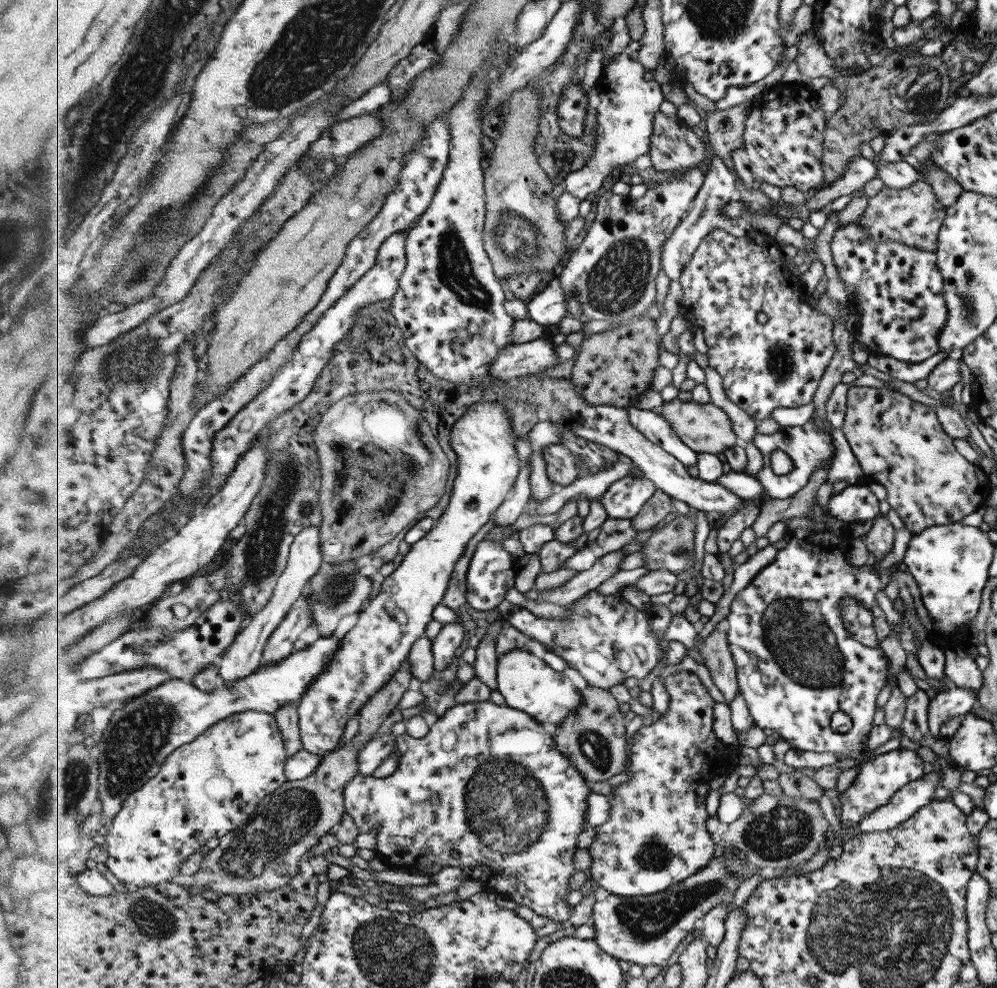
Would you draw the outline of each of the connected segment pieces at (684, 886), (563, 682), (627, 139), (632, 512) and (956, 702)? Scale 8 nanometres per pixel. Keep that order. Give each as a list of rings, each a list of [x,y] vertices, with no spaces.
[[[717,855],[700,871],[667,892],[652,896],[620,896],[612,893],[604,901],[596,902],[592,917],[600,946],[612,956],[629,963],[644,967],[656,964],[665,969],[682,940],[686,940],[694,930],[700,931],[702,919],[712,908],[722,903],[728,906],[734,900],[739,884],[743,882],[733,876],[725,855]]]
[[[526,648],[514,649],[502,655],[499,660],[499,691],[505,697],[506,704],[535,716],[536,720],[551,722],[558,728],[566,718],[578,712],[584,704],[582,688],[572,680],[568,670],[554,670],[546,660]]]
[[[628,51],[605,66],[604,76],[598,80],[597,87],[601,98],[601,104],[597,108],[600,120],[598,146],[594,158],[587,166],[570,174],[565,180],[565,191],[559,197],[560,216],[564,224],[569,224],[580,216],[580,204],[604,186],[604,180],[614,168],[634,164],[640,156],[651,154],[657,114],[667,101],[662,84],[651,80],[646,74],[646,66],[636,59],[632,60]]]
[[[628,474],[613,482],[597,500],[602,502],[608,517],[635,519],[658,490],[658,485],[646,475],[634,477]]]
[[[950,685],[937,693],[930,701],[927,721],[930,733],[934,739],[940,739],[942,724],[954,716],[962,717],[966,712],[971,712],[978,705],[979,693],[970,688]]]

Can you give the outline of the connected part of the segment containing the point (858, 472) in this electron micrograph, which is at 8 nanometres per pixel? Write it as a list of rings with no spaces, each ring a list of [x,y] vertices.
[[[833,428],[832,440],[834,443],[834,458],[828,471],[828,484],[846,482],[848,485],[856,485],[865,480],[864,471],[860,462],[856,459],[854,451],[844,436],[841,428]]]

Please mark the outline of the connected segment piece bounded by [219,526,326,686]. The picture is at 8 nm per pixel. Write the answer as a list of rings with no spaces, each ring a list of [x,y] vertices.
[[[312,526],[306,528],[302,534],[294,542],[291,548],[291,557],[286,572],[280,577],[279,585],[274,591],[274,597],[268,606],[253,617],[250,624],[238,634],[236,642],[228,648],[228,652],[224,654],[220,661],[220,672],[224,677],[225,684],[238,684],[240,680],[246,680],[248,676],[256,674],[262,670],[264,665],[265,650],[267,649],[269,640],[276,630],[280,628],[280,624],[286,620],[288,614],[297,602],[302,599],[304,590],[310,584],[310,580],[318,574],[318,570],[326,561],[326,551],[321,540],[320,526]]]

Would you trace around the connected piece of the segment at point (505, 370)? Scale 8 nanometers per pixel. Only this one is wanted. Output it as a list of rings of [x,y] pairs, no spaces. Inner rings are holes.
[[[545,337],[525,344],[508,345],[490,367],[494,380],[516,380],[520,376],[538,374],[558,364],[558,345]]]

